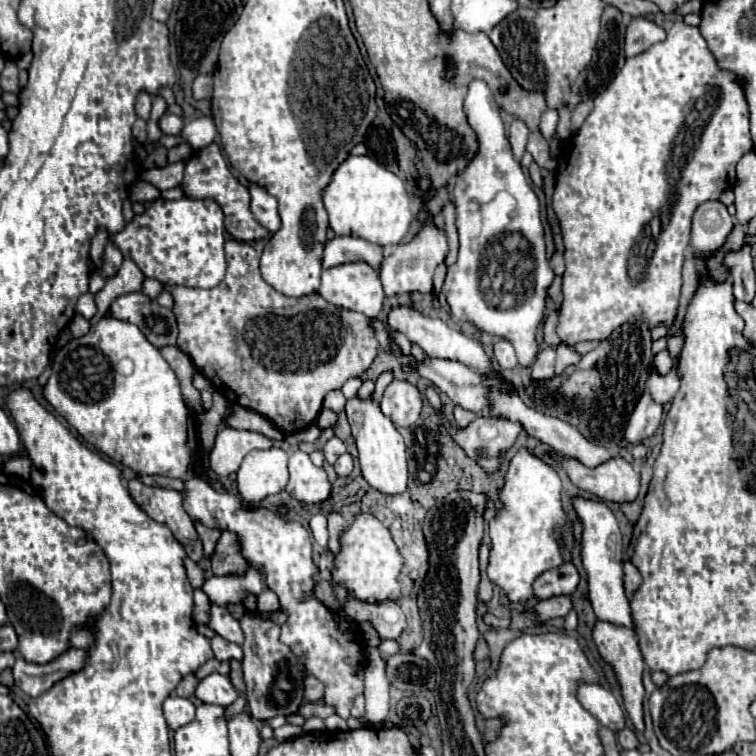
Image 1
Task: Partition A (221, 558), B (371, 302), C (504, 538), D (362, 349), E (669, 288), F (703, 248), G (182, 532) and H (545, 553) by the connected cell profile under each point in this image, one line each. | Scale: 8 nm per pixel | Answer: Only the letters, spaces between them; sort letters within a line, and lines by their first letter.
A
B
C H
D
E
F
G

